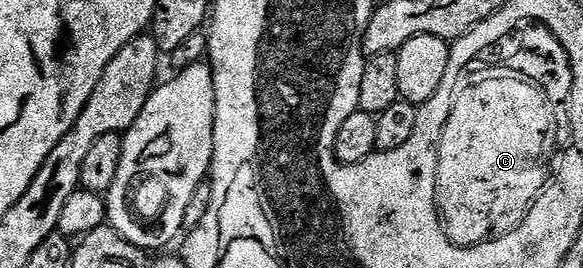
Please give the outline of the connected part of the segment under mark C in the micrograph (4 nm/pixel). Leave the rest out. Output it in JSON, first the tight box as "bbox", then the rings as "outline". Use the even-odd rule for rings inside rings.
{"bbox":[435,81,563,244],"outline":[[[489,81],[475,89],[457,91],[451,119],[447,119],[447,127],[441,132],[435,179],[435,185],[441,185],[437,205],[446,213],[444,220],[454,242],[472,244],[519,223],[529,199],[541,189],[541,181],[545,181],[545,161],[549,161],[552,141],[562,136],[563,126],[555,117],[557,113],[547,111],[545,99],[535,89],[517,81]],[[473,129],[481,129],[481,137],[473,137]]]}

